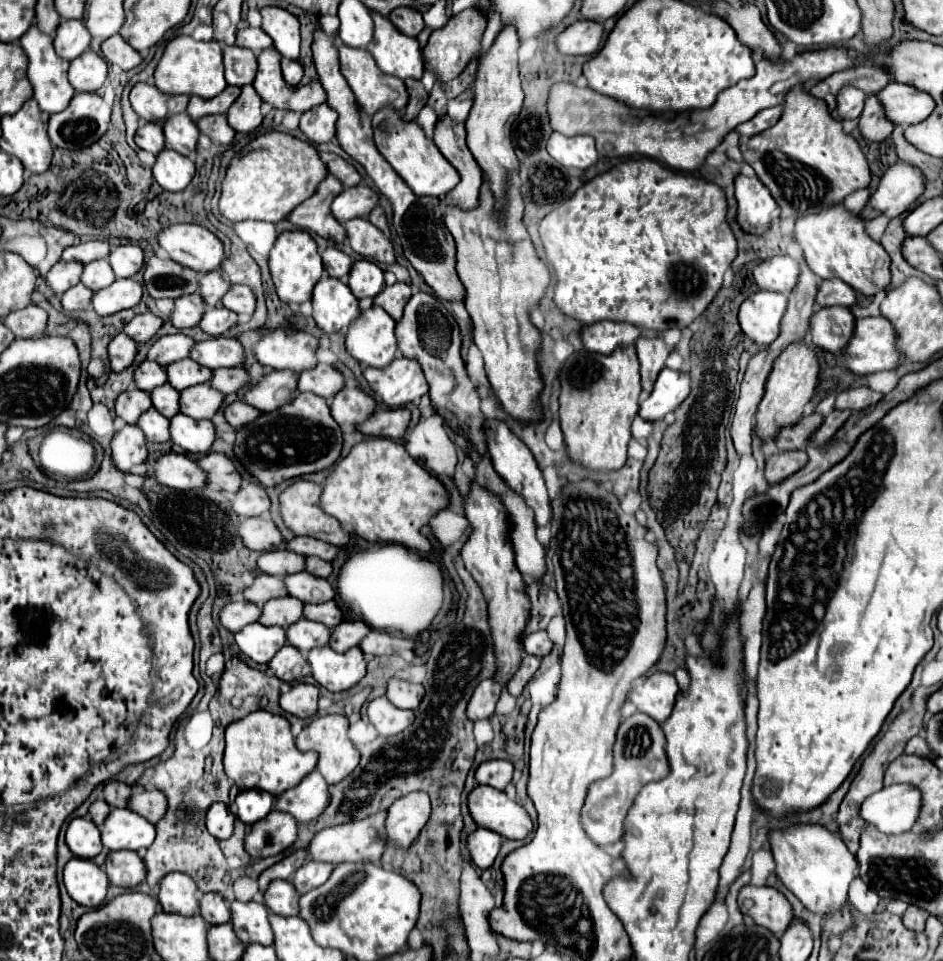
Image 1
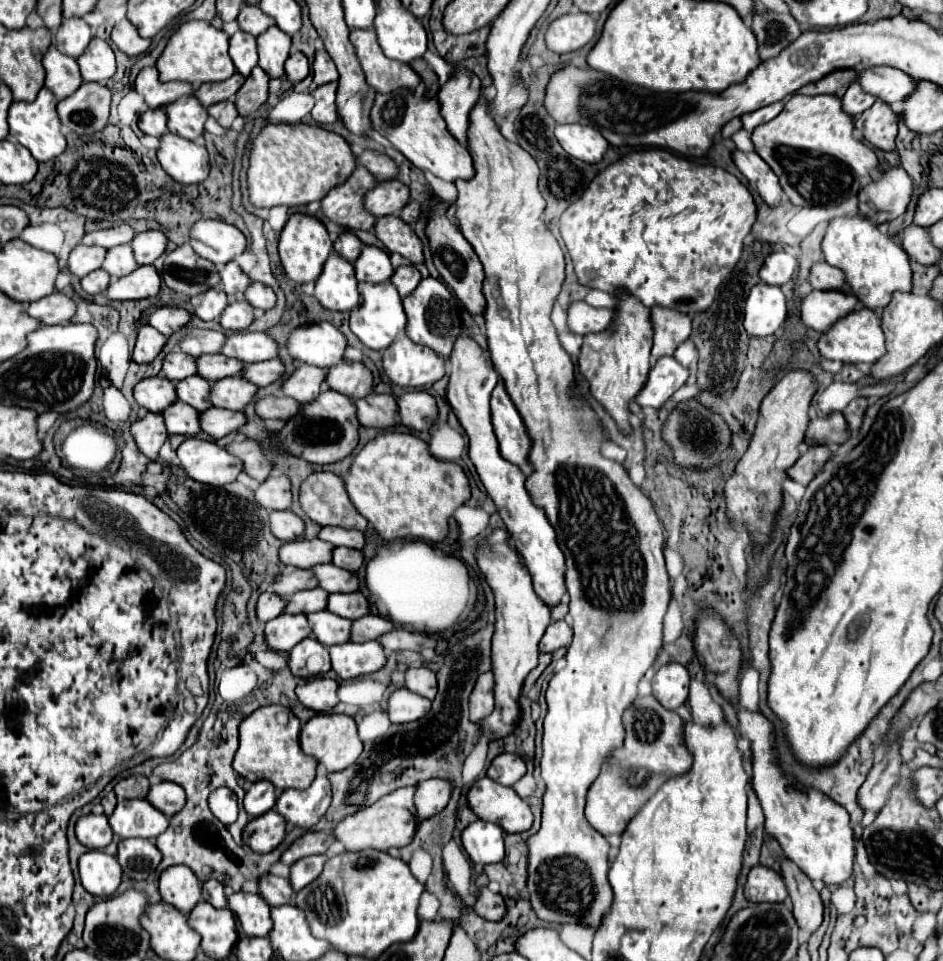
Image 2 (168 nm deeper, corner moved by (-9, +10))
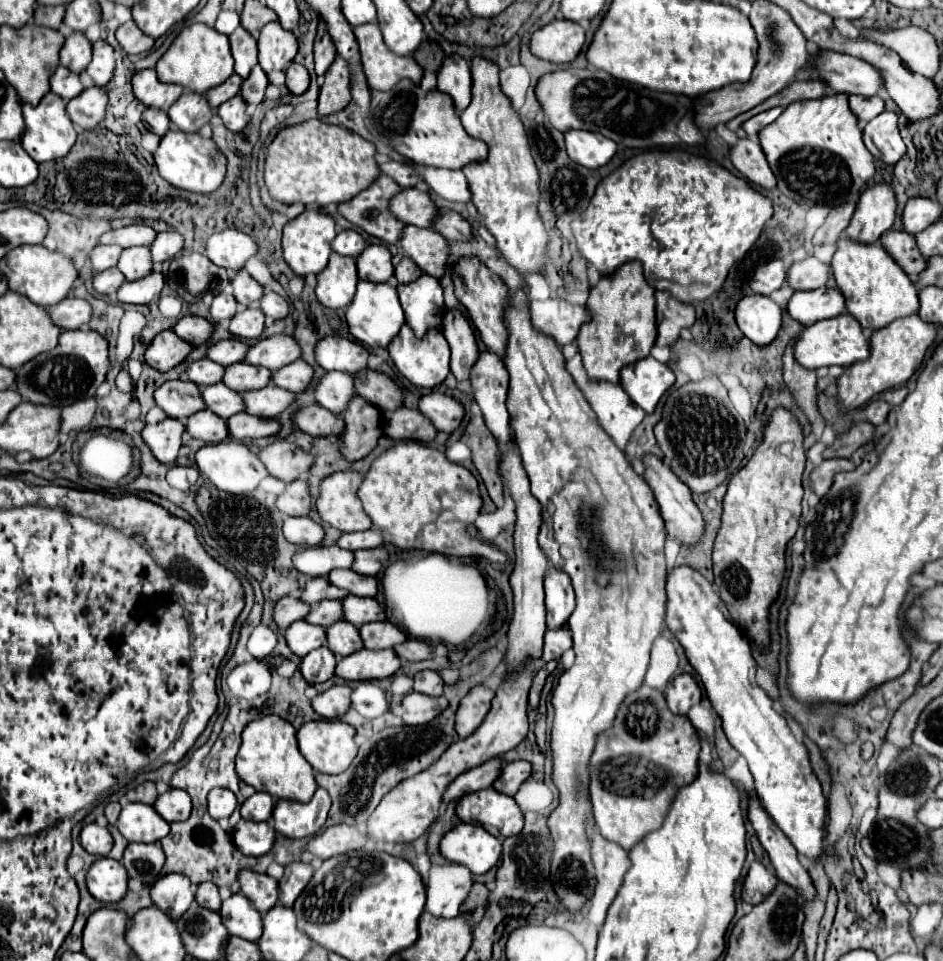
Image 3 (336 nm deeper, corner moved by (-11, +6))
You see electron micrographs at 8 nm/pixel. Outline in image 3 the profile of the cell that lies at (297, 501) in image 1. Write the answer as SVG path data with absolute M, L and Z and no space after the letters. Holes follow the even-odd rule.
M338 471L326 477L320 485L320 497L316 501L322 521L344 533L370 529L372 521L366 517L356 495L362 481L364 475L356 471Z

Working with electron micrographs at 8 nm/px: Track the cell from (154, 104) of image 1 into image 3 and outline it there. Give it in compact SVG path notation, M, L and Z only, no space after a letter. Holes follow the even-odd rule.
M142 69L142 71L134 73L132 89L134 89L134 97L140 99L146 107L156 107L162 111L168 111L170 105L184 91L180 85L160 83L154 69Z

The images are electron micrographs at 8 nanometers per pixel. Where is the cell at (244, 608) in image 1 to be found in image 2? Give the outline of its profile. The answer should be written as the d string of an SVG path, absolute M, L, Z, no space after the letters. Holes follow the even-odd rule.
M270 591L260 593L258 603L256 603L256 617L258 617L258 621L266 623L266 621L278 617L284 611L284 607L286 607L286 599L282 599L280 595L270 593Z

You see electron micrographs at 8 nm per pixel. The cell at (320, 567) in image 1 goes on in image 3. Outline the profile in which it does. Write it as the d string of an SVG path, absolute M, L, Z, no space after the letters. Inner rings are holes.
M376 547L376 549L366 549L366 551L356 551L354 553L354 565L352 569L364 575L376 575L384 561L388 559L388 549L386 547Z

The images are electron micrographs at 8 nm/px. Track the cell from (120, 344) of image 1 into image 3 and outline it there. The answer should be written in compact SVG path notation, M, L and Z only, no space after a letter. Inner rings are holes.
M162 331L150 343L144 357L146 357L146 365L166 373L178 367L188 357L190 351L192 351L192 343L184 341L182 337L176 337L174 331Z

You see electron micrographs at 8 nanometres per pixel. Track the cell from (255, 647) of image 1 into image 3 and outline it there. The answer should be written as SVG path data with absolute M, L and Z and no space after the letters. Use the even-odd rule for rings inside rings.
M296 621L294 625L290 625L284 631L284 637L288 641L288 647L298 655L304 657L308 655L312 649L322 647L322 643L326 645L326 637L322 633L322 627L312 625L308 621ZM324 637L324 639L322 639Z

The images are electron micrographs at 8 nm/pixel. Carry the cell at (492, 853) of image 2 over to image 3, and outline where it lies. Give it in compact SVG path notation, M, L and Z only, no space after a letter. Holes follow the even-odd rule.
M458 823L440 839L438 851L446 861L460 863L474 875L482 875L498 863L502 845L484 827Z

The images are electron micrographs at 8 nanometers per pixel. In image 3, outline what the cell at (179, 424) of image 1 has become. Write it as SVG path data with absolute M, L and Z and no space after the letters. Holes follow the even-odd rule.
M238 413L228 419L228 429L234 439L260 439L278 435L282 423L278 419L252 417L250 413Z

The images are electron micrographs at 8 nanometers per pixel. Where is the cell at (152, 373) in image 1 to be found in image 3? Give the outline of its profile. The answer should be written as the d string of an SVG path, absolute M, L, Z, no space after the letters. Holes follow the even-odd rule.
M200 359L200 361L194 361L188 371L186 371L188 379L198 383L200 387L204 385L214 385L214 383L220 383L222 381L222 375L224 375L224 367L210 361L210 359Z

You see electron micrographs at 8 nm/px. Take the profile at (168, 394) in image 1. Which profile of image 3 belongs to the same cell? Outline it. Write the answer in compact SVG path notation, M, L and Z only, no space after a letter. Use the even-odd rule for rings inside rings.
M224 383L202 387L202 397L204 397L208 409L224 419L244 411L244 399L240 397L240 393L228 389Z

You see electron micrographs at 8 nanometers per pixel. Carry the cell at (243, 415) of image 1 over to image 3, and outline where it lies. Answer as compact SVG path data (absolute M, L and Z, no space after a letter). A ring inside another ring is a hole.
M310 405L294 415L294 423L312 437L340 437L344 433L344 421L320 405Z

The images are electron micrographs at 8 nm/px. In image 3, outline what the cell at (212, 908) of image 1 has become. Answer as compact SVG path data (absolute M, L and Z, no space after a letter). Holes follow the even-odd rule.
M200 883L196 891L196 903L200 907L218 911L220 909L220 897L218 897L218 887L214 883Z

